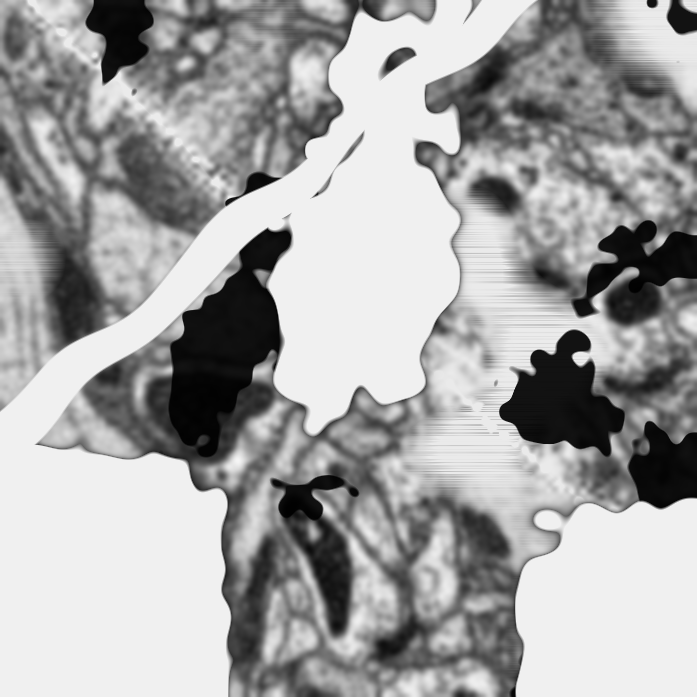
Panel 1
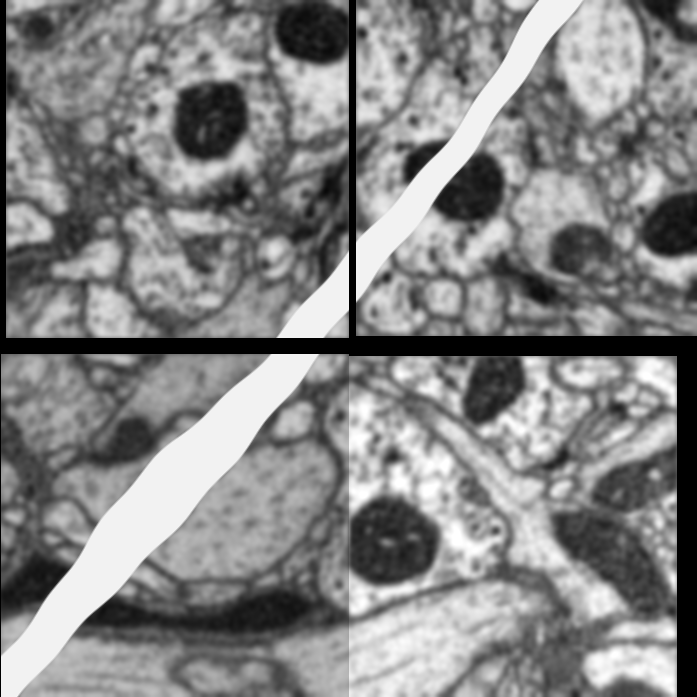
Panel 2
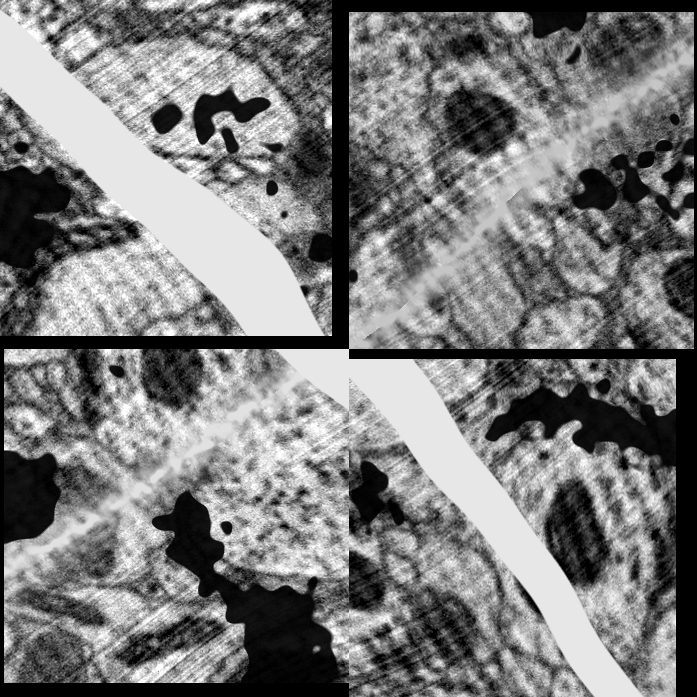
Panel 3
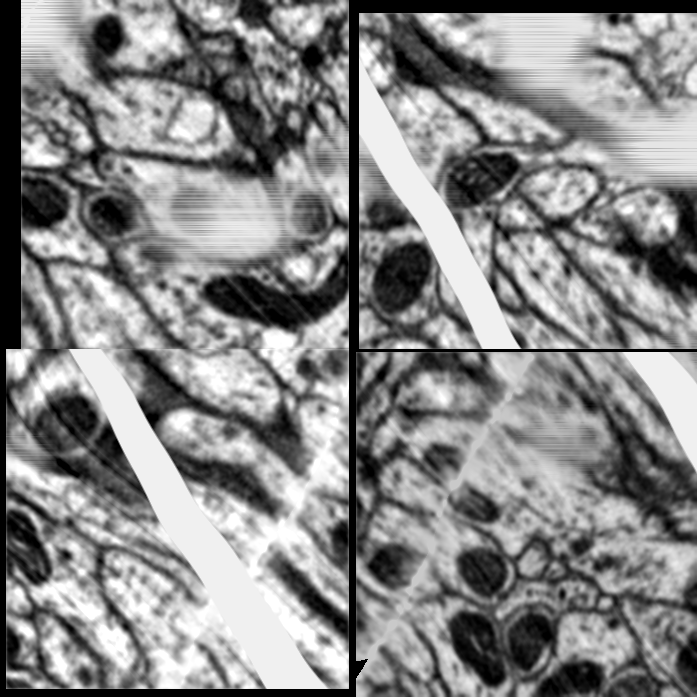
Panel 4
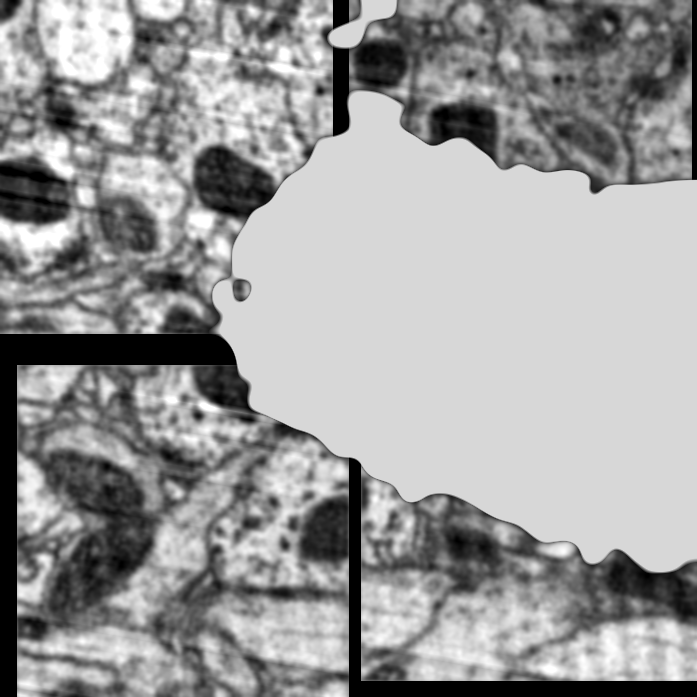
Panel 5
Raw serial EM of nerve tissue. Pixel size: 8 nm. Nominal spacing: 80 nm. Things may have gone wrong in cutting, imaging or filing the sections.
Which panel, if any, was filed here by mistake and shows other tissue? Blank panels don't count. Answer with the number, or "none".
4

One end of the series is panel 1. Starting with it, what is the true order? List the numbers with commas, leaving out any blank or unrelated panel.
1, 2, 5, 3

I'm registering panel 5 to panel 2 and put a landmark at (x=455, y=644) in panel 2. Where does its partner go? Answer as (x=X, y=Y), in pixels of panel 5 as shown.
(x=258, y=640)

